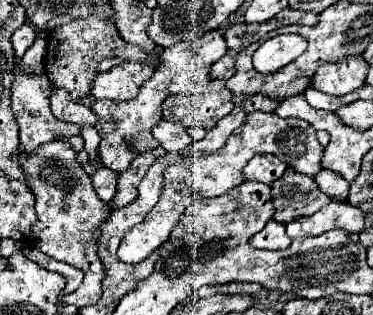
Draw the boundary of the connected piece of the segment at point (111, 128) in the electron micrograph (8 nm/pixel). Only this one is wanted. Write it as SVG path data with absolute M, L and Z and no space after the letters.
M143 85L139 89L139 95L131 101L109 101L109 99L97 99L91 109L97 113L95 129L101 135L99 145L99 157L101 163L117 173L123 173L129 169L131 161L139 157L141 153L147 153L155 147L159 147L159 141L153 137L151 129L161 121L161 105L165 97L169 95L167 85Z

